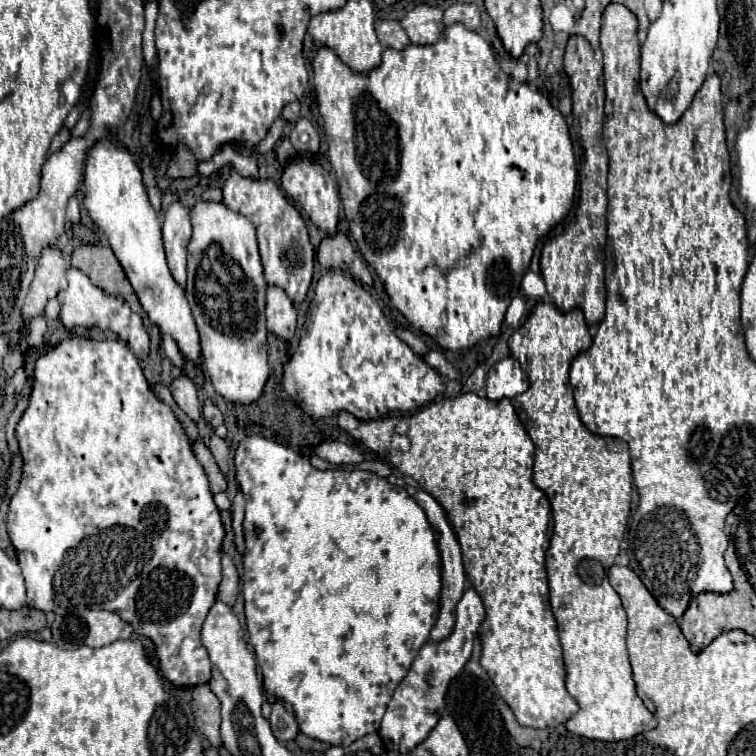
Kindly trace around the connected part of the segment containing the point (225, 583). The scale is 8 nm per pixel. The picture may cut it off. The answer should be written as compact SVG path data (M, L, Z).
M222 556L222 584L218 588L218 600L222 600L224 604L228 606L234 606L236 604L236 596L238 596L238 584L240 584L240 576L238 576L238 570L232 562L230 556Z

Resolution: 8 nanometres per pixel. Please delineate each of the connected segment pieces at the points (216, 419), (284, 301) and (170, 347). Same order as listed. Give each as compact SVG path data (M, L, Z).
M206 400L206 402L204 402L202 414L204 414L204 418L210 422L212 428L216 428L218 424L222 424L222 412L218 410L218 406L216 406L212 400Z
M268 286L266 290L266 326L278 338L292 338L296 332L296 310L282 288Z
M169 335L162 336L162 347L166 357L176 366L183 367L185 361L179 351L179 348L173 338Z

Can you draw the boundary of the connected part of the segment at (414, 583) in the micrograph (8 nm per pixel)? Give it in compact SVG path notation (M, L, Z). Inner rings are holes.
M250 436L240 442L236 450L236 480L240 490L246 496L246 516L244 516L244 576L242 576L242 594L244 594L244 612L248 626L248 640L254 644L256 662L264 676L264 688L276 698L292 704L296 712L296 722L300 732L322 742L336 746L350 746L354 740L374 732L386 712L386 704L394 694L394 688L400 684L402 676L410 670L420 648L428 642L430 630L438 618L440 602L440 552L436 544L434 530L426 518L426 512L418 502L408 496L400 486L390 484L386 478L376 476L366 470L318 470L310 464L304 455L294 452L288 446L266 440L262 436Z

